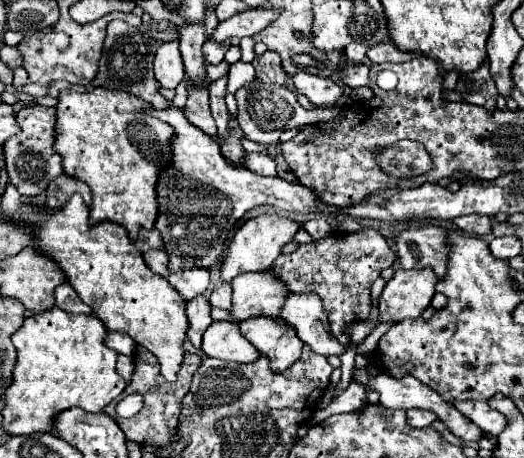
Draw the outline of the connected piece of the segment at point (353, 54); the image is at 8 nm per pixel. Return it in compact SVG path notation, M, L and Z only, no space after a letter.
M349 43L345 49L343 49L343 55L353 61L353 63L365 63L365 65L371 65L371 61L365 57L365 51L367 51L367 45L363 43Z

